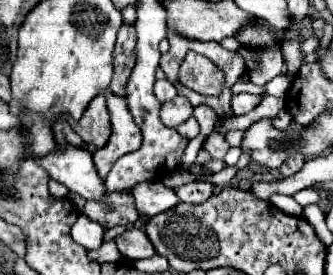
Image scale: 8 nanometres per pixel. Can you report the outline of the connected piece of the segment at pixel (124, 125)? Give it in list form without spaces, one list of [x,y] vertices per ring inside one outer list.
[[[106,91],[104,97],[110,111],[112,135],[104,147],[94,151],[94,163],[102,177],[108,175],[118,157],[136,151],[142,145],[142,133],[140,127],[134,123],[132,113],[128,113],[126,97],[114,97],[112,91]]]

